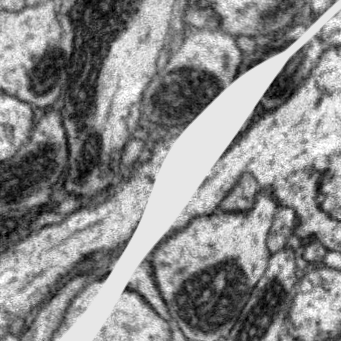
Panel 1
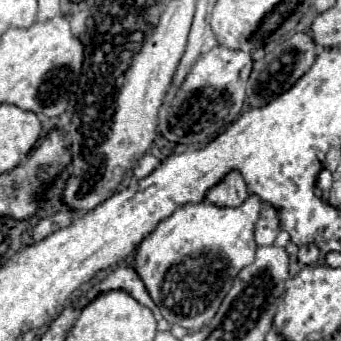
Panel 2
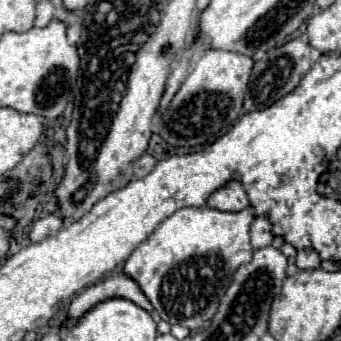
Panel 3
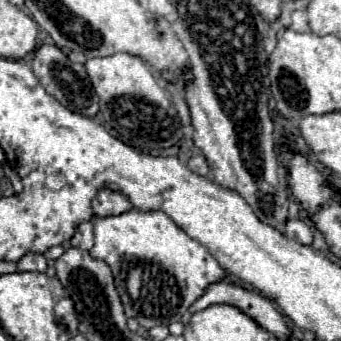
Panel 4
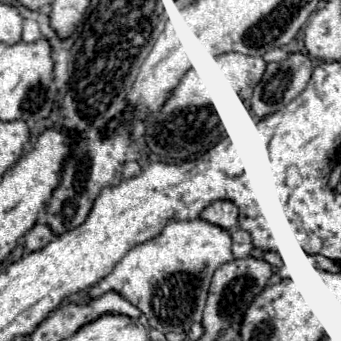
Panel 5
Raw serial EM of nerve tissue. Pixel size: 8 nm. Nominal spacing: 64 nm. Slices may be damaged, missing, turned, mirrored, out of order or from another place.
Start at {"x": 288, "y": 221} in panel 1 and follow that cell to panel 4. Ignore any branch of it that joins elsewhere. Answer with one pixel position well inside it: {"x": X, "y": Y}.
{"x": 82, "y": 239}

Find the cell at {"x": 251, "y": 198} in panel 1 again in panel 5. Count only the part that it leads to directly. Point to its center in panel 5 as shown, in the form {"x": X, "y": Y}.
{"x": 224, "y": 213}

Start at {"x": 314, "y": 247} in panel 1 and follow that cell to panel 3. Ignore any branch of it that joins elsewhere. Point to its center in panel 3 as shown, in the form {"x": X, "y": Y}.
{"x": 308, "y": 259}

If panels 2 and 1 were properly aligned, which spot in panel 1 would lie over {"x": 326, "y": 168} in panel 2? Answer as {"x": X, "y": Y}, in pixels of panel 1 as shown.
{"x": 334, "y": 175}

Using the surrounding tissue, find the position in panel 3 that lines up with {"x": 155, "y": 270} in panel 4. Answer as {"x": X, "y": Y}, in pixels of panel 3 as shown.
{"x": 185, "y": 270}

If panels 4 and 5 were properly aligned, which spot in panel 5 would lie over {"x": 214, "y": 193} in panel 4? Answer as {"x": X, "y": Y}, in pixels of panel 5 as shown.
{"x": 120, "y": 196}

